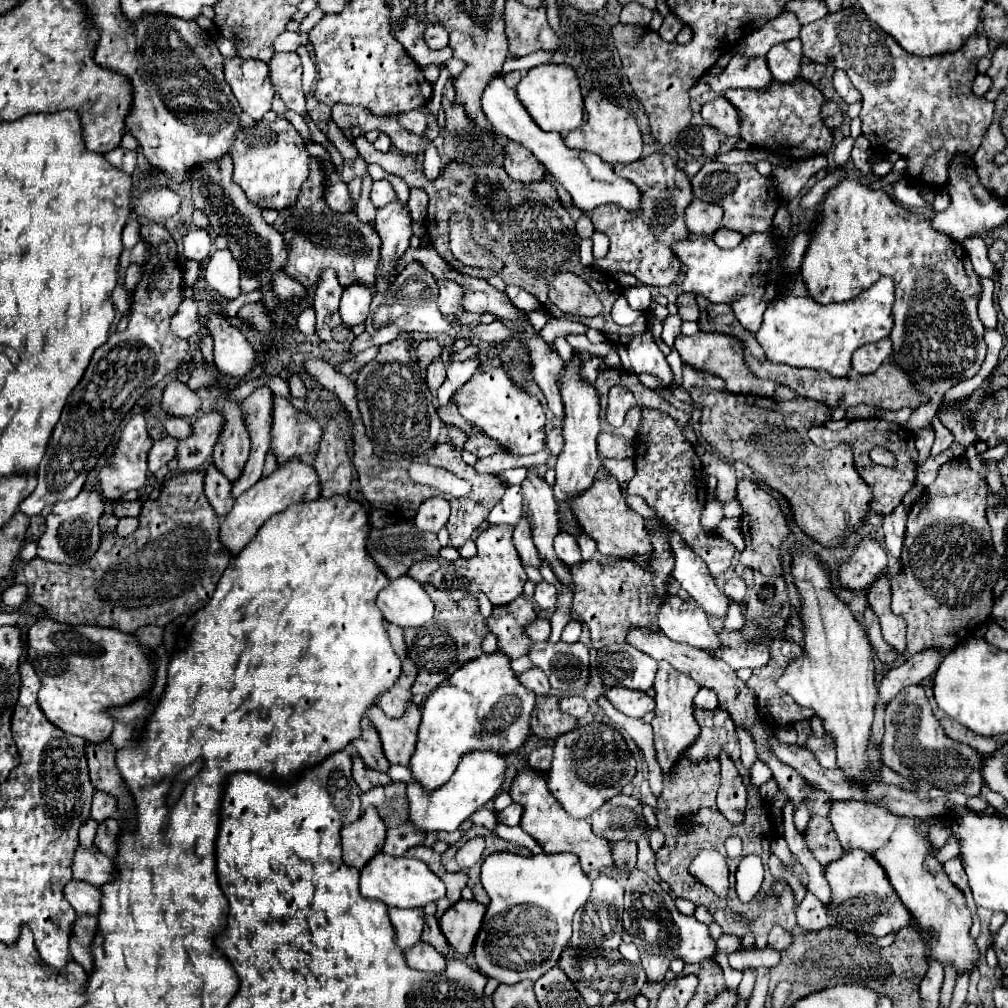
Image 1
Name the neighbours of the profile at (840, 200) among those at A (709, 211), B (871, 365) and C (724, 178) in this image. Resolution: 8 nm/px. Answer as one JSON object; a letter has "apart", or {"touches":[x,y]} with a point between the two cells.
{"A":"apart","B":{"touches":[891,348]},"C":"apart"}

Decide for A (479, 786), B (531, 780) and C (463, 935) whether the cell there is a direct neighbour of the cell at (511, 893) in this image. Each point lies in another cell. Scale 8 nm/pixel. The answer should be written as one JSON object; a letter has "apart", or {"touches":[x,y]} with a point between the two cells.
{"A":"apart","B":{"touches":[571,854]},"C":{"touches":[479,929]}}

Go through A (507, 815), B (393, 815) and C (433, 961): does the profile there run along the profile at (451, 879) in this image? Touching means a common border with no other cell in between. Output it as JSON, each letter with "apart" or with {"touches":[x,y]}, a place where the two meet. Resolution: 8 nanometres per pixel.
{"A":"apart","B":"apart","C":"apart"}

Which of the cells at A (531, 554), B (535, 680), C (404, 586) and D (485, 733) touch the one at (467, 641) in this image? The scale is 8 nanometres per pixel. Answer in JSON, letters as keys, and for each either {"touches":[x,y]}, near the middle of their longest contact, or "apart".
{"A":"apart","B":"apart","C":{"touches":[433,610]},"D":{"touches":[452,673]}}

